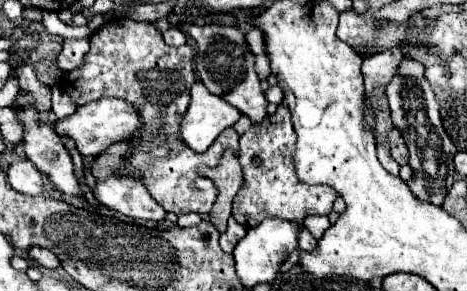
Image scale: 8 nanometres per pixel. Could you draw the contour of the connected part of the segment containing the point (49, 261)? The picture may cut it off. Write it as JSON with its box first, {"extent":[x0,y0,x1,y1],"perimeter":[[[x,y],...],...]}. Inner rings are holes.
{"extent":[28,246,60,268],"perimeter":[[[34,246],[34,248],[28,250],[28,256],[30,256],[32,260],[36,260],[36,262],[38,262],[40,266],[44,266],[44,268],[58,268],[58,266],[60,266],[58,258],[56,258],[48,248]]]}

